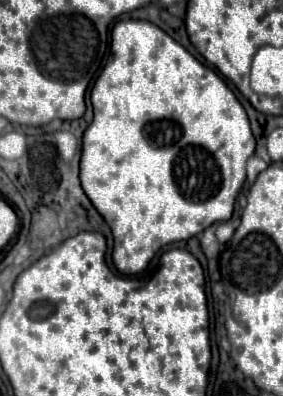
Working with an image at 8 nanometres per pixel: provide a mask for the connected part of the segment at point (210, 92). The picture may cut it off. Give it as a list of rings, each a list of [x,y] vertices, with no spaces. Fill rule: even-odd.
[[[119,20],[113,26],[111,32],[111,60],[95,80],[95,86],[91,90],[91,104],[95,118],[85,130],[83,136],[83,154],[81,154],[81,186],[87,194],[87,198],[93,202],[97,212],[105,218],[105,222],[111,226],[113,232],[113,264],[121,274],[139,274],[147,268],[151,258],[167,244],[189,240],[209,228],[215,222],[225,222],[233,214],[235,198],[245,182],[245,162],[255,153],[255,137],[249,128],[249,118],[241,106],[241,102],[235,98],[231,88],[223,82],[219,74],[215,74],[213,68],[203,66],[199,60],[195,60],[181,44],[177,44],[171,36],[167,36],[161,28],[147,20]]]

